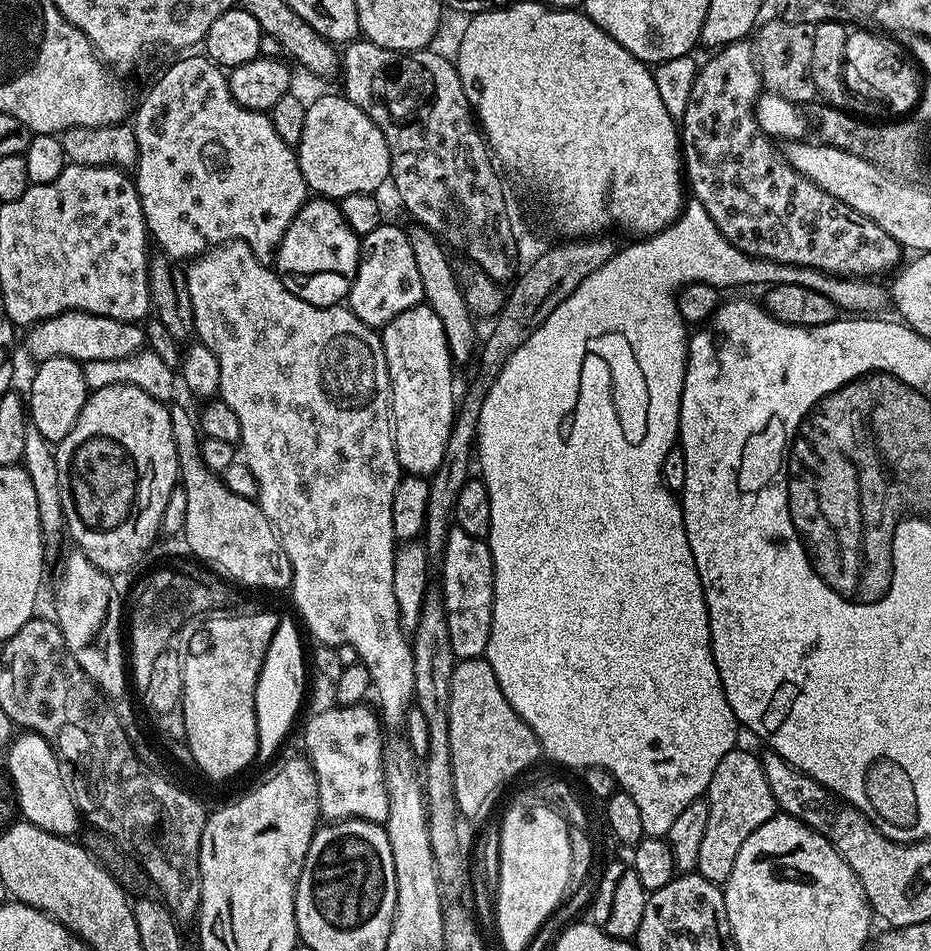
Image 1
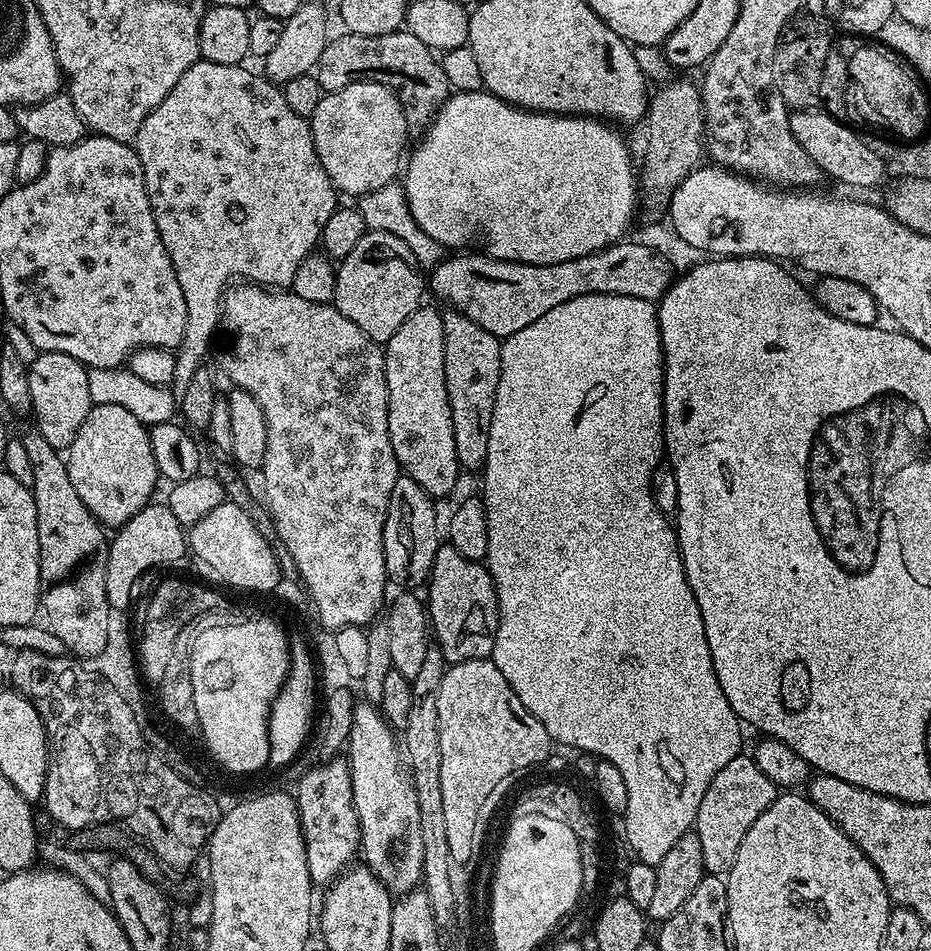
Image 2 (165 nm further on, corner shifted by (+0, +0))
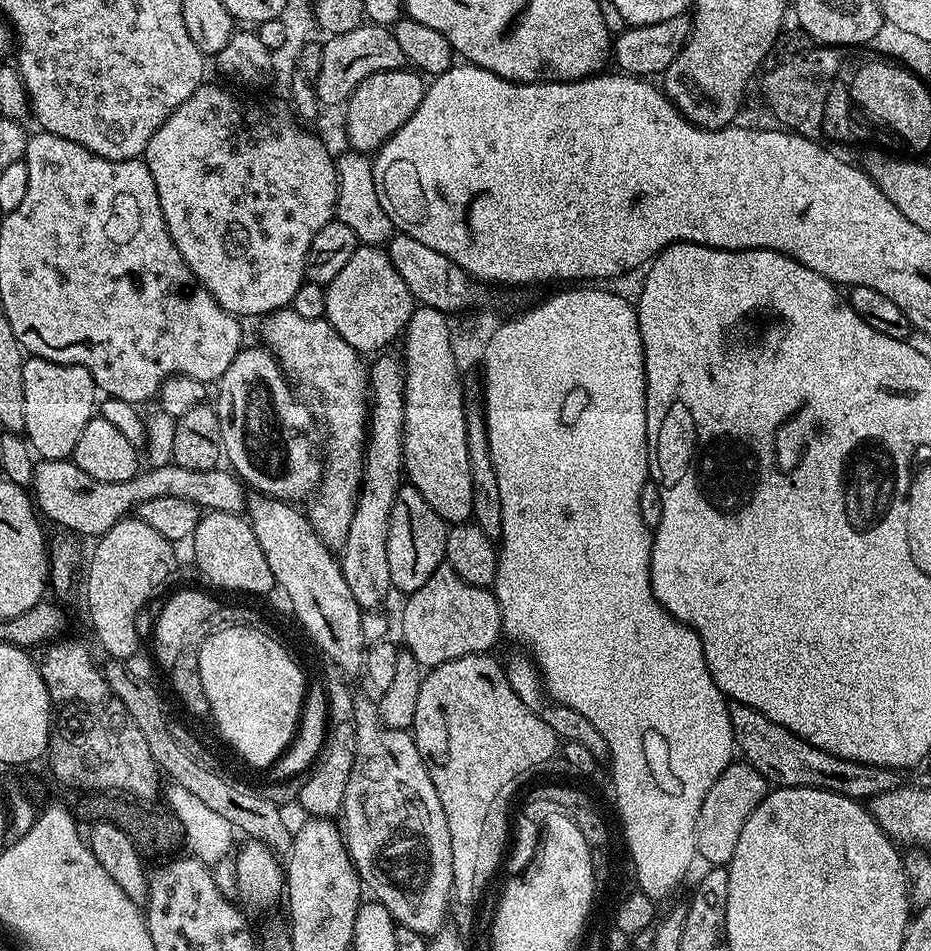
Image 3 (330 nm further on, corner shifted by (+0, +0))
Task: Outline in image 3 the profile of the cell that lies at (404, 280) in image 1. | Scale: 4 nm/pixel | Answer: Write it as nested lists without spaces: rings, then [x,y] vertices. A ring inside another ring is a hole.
[[[361,243],[338,278],[326,285],[324,293],[324,315],[328,324],[361,354],[383,353],[387,349],[384,347],[408,327],[414,311],[414,301],[406,282],[402,282],[402,274],[394,270],[394,262],[390,262],[387,251],[374,244]]]

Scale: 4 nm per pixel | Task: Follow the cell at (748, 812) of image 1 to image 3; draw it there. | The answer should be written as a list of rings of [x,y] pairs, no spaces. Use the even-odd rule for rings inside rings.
[[[733,762],[710,786],[706,798],[702,798],[702,810],[698,810],[698,822],[696,823],[696,850],[699,859],[705,860],[708,866],[727,866],[732,860],[734,846],[738,846],[738,837],[742,835],[742,826],[746,826],[746,818],[754,814],[754,810],[764,800],[770,791],[769,781],[758,770],[754,770],[746,762]]]

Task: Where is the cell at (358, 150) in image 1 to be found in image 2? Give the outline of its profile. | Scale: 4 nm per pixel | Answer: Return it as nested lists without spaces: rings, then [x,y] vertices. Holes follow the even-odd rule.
[[[356,80],[342,90],[324,92],[310,123],[318,162],[337,193],[361,198],[397,179],[410,125],[391,88],[373,80]]]

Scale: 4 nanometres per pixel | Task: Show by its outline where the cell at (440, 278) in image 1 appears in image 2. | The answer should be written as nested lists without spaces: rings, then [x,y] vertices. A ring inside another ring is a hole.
[[[445,309],[443,320],[443,370],[450,399],[451,422],[454,423],[455,454],[468,472],[479,471],[485,462],[489,441],[490,418],[501,376],[501,339],[471,322],[455,309]]]

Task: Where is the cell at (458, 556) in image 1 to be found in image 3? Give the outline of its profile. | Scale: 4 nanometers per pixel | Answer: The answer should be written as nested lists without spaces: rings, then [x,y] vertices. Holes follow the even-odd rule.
[[[442,563],[430,578],[426,578],[418,590],[407,593],[404,609],[400,612],[400,632],[404,635],[403,647],[414,654],[416,661],[425,669],[431,670],[451,660],[463,656],[479,656],[493,651],[496,639],[501,639],[500,607],[496,601],[495,591],[470,586],[470,582],[462,582],[458,574],[448,563]]]

